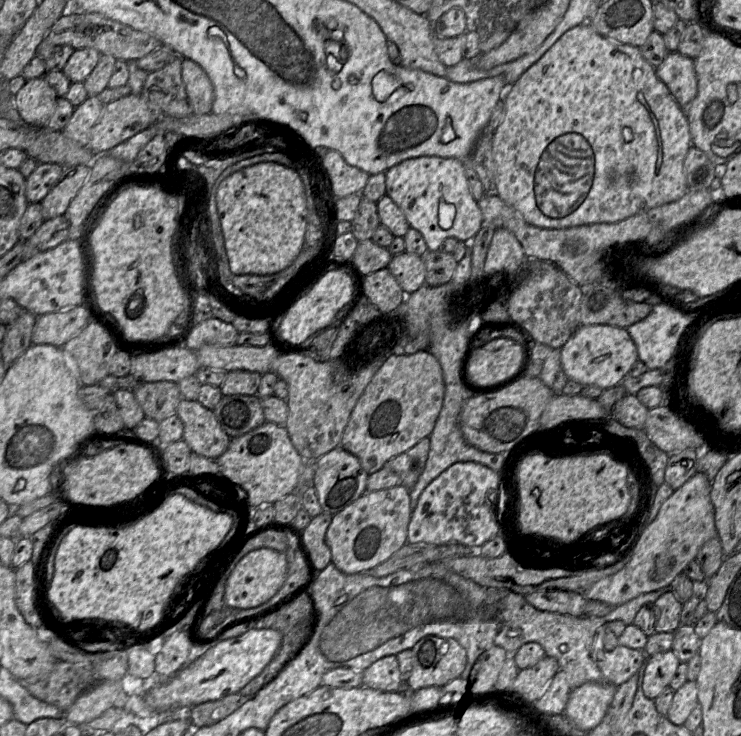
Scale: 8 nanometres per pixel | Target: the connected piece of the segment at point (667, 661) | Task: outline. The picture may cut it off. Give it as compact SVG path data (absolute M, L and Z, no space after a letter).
M671 650L647 658L642 689L648 699L654 700L669 686L679 664Z

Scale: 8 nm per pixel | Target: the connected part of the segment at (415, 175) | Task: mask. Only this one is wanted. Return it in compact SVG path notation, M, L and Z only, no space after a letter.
M420 156L404 160L385 172L386 195L401 209L410 227L422 234L429 251L439 250L443 241L449 237L471 242L482 226L483 215L469 189L464 161L456 158Z

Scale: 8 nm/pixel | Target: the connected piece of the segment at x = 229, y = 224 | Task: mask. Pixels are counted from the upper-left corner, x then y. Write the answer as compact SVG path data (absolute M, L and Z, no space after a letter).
M261 162L236 171L219 184L216 206L224 253L235 275L275 274L299 255L307 227L307 203L306 189L296 170Z

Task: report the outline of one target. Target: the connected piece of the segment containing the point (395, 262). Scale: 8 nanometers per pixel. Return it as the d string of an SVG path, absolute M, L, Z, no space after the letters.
M404 251L392 256L387 268L406 294L412 294L425 284L422 256Z

